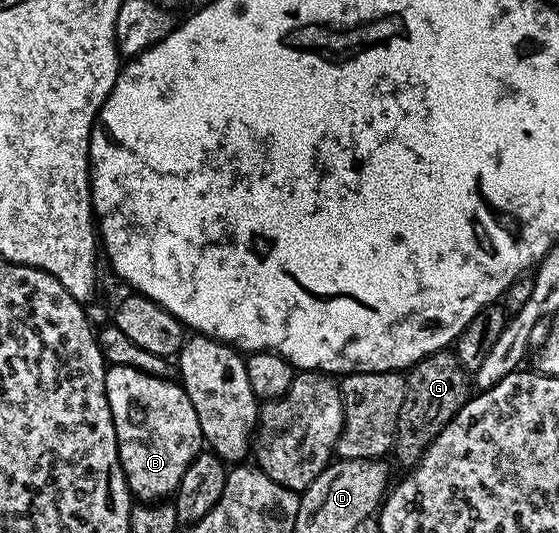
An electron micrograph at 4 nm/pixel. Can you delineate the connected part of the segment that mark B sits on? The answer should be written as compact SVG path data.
M109 366L104 373L106 397L116 430L116 444L120 454L120 464L128 482L128 489L140 501L164 501L175 496L182 481L182 473L202 450L202 436L198 425L198 413L190 405L190 397L179 382L159 379L129 367Z

